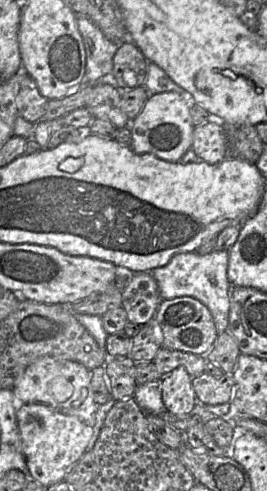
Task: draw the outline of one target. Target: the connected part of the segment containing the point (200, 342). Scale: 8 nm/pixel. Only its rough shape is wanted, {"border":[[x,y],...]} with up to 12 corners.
{"border":[[182,296],[161,301],[162,346],[206,355],[218,332],[209,309]]}

